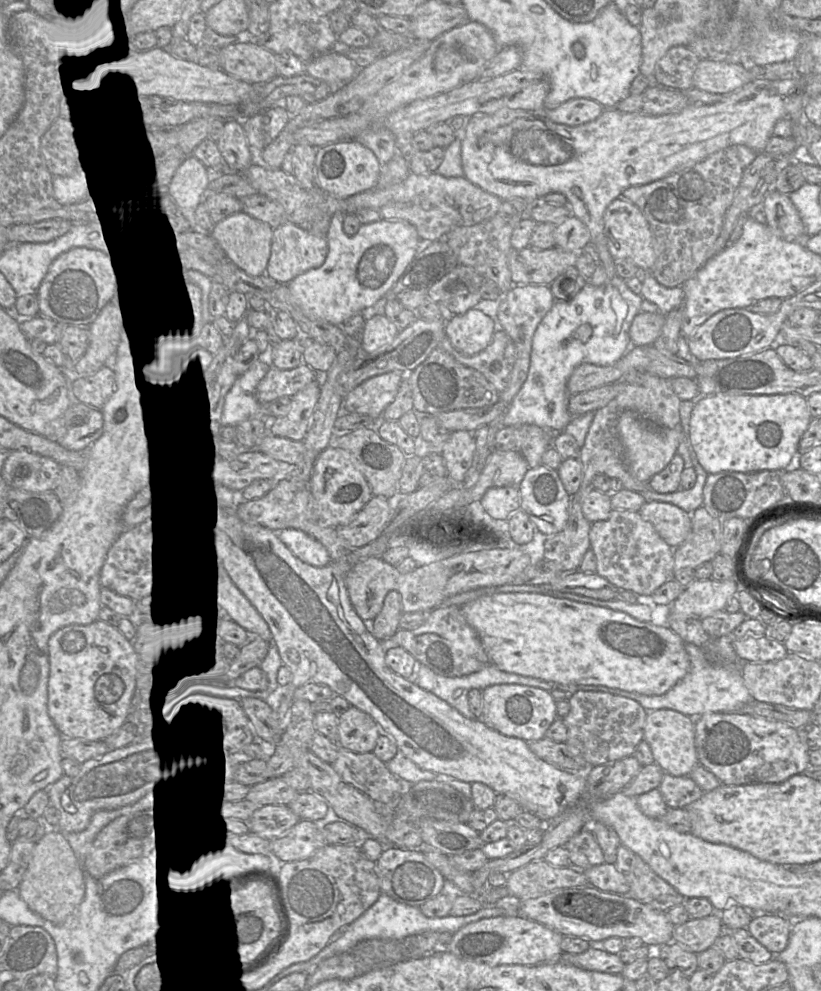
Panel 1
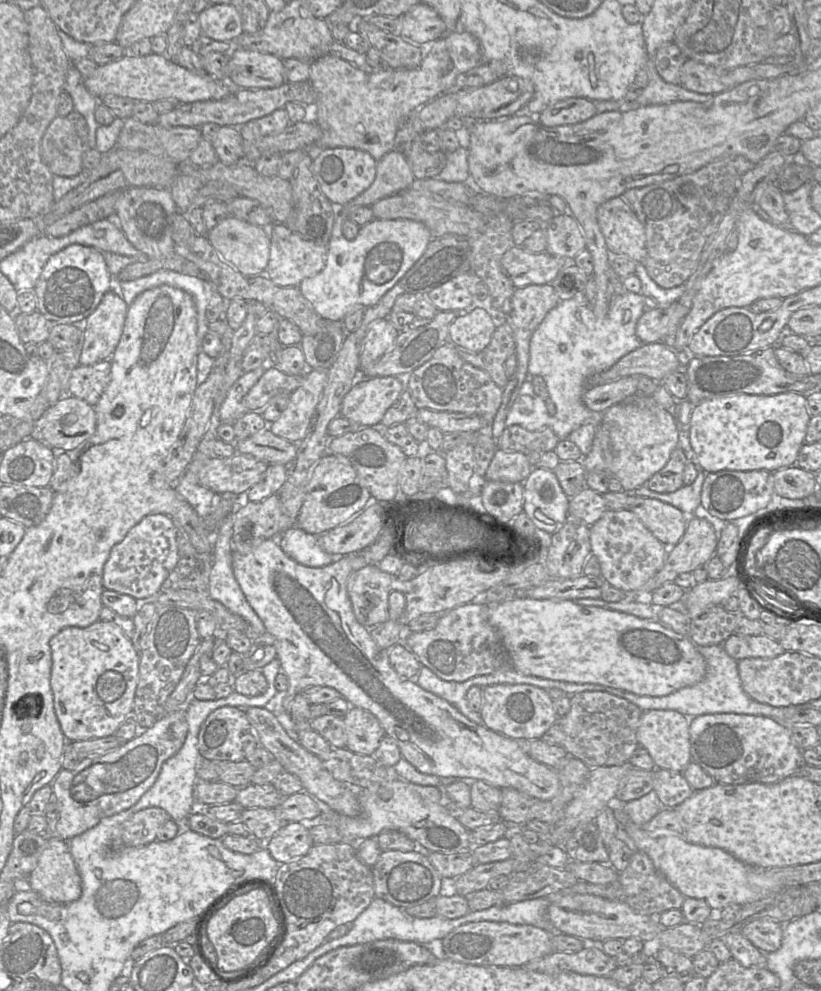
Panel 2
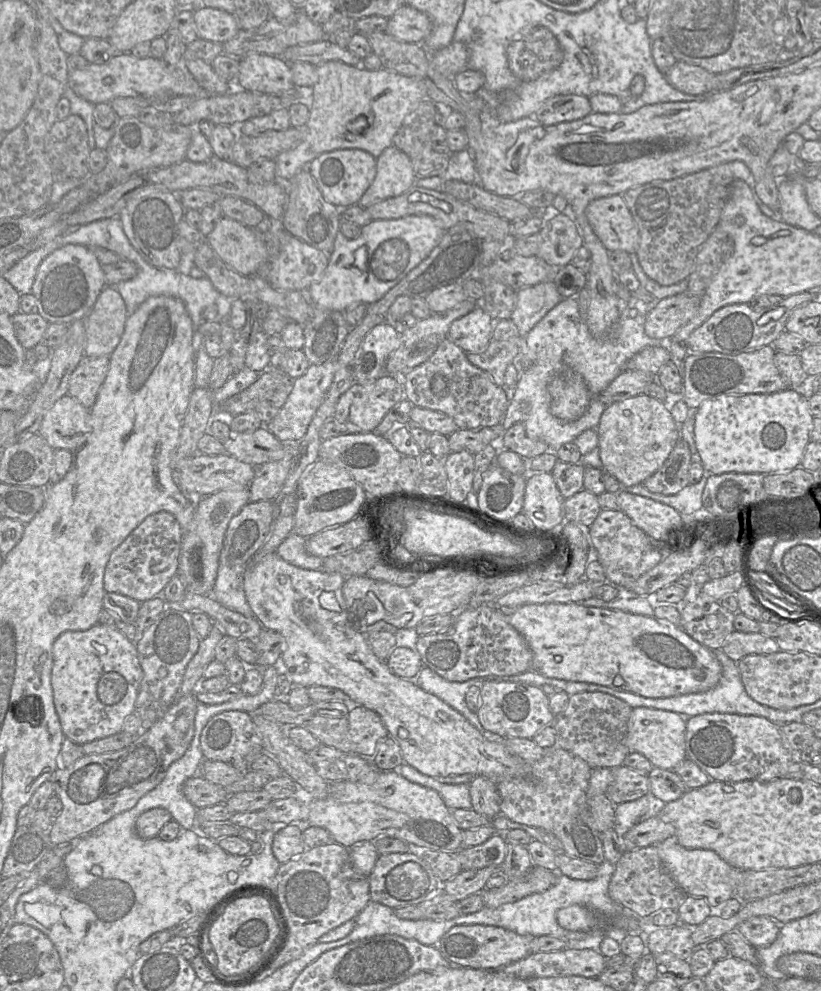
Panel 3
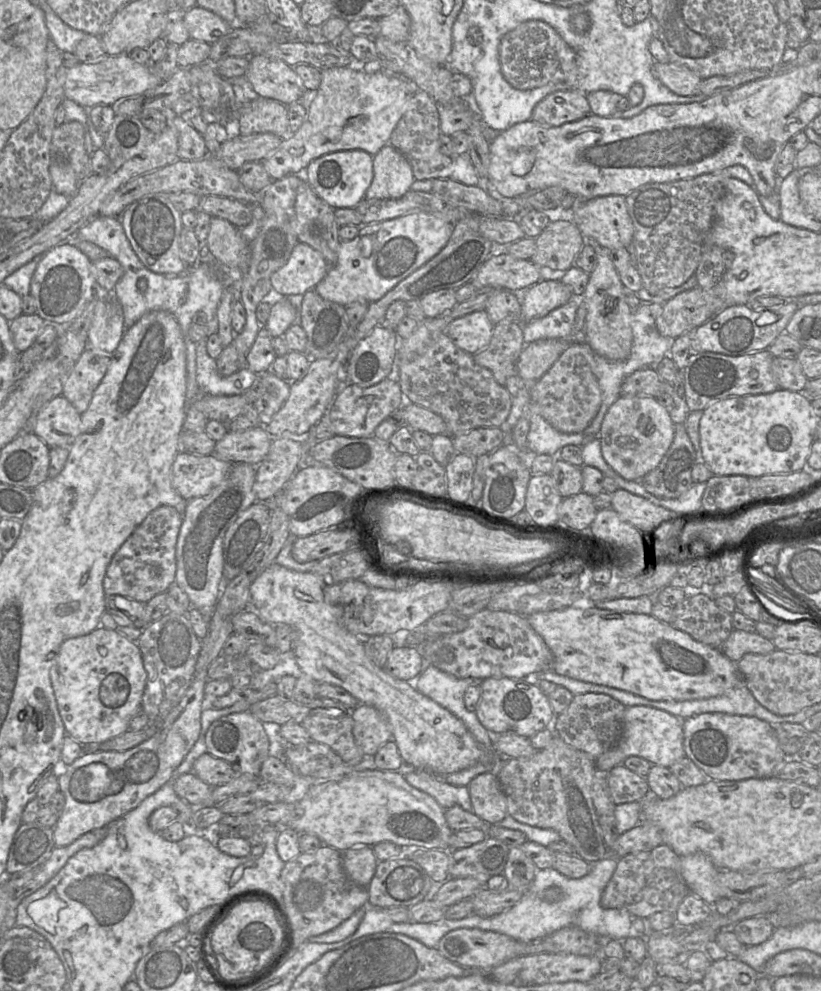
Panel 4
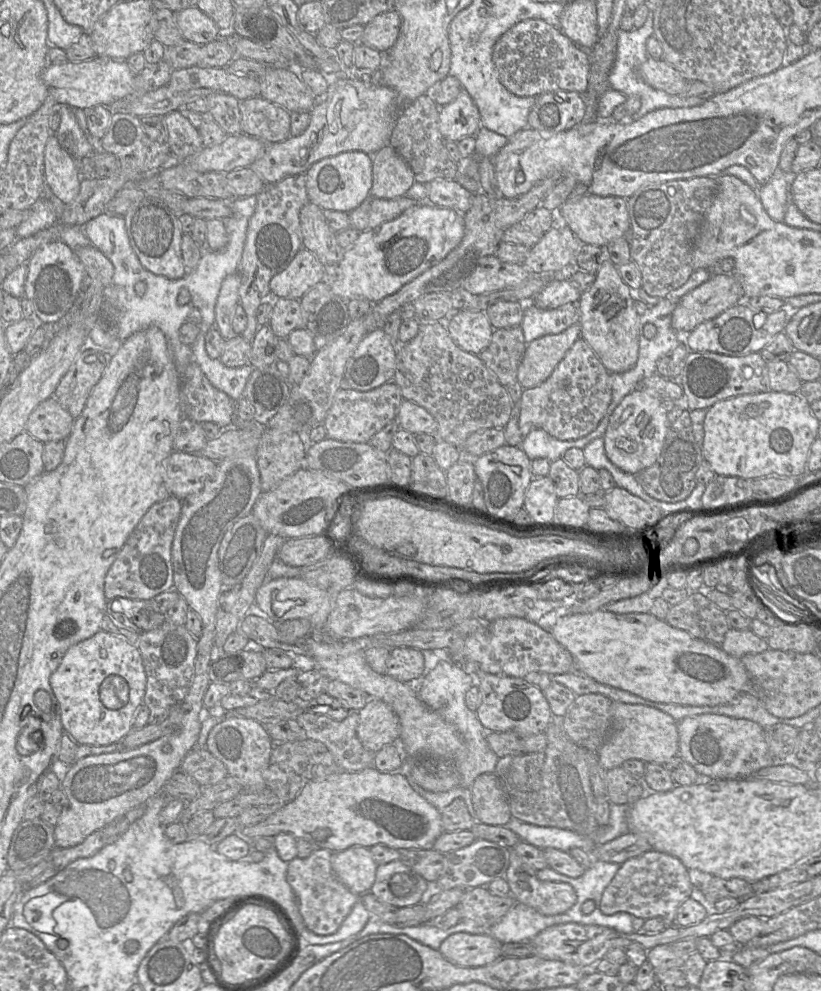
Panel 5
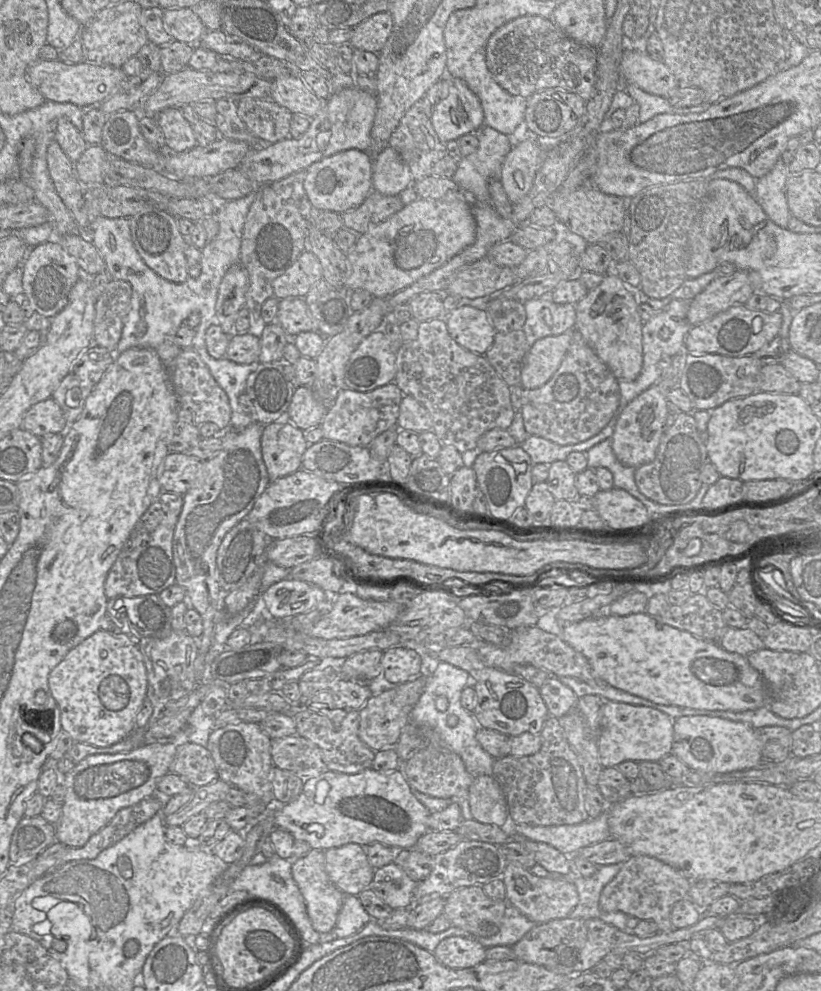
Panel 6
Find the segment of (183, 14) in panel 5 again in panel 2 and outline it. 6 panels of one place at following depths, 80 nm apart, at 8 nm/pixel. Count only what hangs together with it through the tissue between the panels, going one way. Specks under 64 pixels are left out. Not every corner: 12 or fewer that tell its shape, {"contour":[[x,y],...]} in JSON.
{"contour":[[231,3],[210,4],[198,18],[201,33],[235,42],[243,34]]}

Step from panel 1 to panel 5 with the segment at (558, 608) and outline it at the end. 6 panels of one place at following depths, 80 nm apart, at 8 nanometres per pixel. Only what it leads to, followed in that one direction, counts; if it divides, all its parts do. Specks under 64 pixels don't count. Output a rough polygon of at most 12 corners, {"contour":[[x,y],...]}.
{"contour":[[648,613],[561,616],[581,674],[652,702],[735,703],[741,658]]}

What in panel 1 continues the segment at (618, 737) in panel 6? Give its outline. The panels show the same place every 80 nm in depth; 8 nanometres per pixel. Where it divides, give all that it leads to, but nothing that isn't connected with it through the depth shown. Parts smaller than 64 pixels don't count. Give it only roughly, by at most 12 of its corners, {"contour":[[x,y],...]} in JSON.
{"contour":[[671,709],[647,712],[643,739],[672,776],[699,764],[695,722]]}

